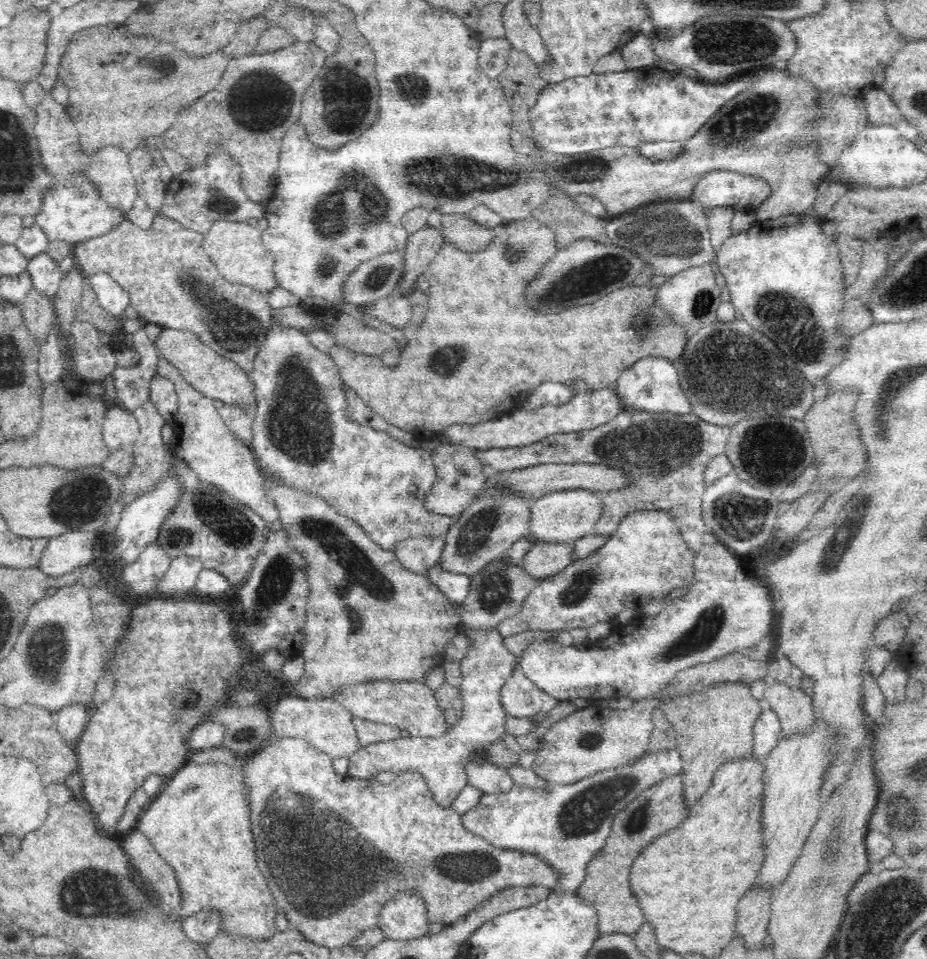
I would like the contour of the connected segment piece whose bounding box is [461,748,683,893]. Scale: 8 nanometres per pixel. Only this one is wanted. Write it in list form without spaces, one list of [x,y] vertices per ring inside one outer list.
[[[664,749],[646,752],[629,766],[606,770],[573,784],[554,784],[548,781],[546,788],[531,788],[515,784],[510,792],[504,794],[485,794],[468,809],[462,817],[468,833],[476,834],[492,846],[504,850],[518,850],[523,854],[535,854],[543,858],[559,874],[559,883],[552,892],[574,893],[579,889],[585,877],[588,861],[604,848],[604,843],[612,834],[613,820],[626,805],[634,801],[637,795],[643,794],[652,786],[660,784],[666,778],[678,775],[683,768],[681,754],[676,749]]]

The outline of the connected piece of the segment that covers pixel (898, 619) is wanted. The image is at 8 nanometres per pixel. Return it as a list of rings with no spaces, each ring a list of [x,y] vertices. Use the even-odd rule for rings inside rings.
[[[896,612],[896,614],[886,616],[884,620],[877,622],[872,630],[872,639],[875,646],[884,646],[890,652],[898,650],[902,646],[908,624],[910,624],[910,620],[908,620],[908,616],[904,612]]]

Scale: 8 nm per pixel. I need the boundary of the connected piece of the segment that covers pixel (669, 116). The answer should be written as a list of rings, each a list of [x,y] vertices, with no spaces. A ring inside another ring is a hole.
[[[655,67],[568,78],[563,82],[547,85],[538,94],[535,106],[529,110],[533,138],[538,146],[563,155],[591,153],[616,145],[638,148],[643,142],[687,141],[721,107],[748,90],[754,82],[754,74],[743,74],[726,83],[705,83],[678,71],[664,71]]]

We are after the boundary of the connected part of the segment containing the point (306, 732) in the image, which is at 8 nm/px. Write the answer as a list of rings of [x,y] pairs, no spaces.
[[[284,698],[280,704],[276,704],[272,712],[272,736],[280,739],[286,736],[290,738],[306,739],[321,753],[326,753],[334,759],[350,759],[360,748],[356,727],[352,723],[353,716],[350,711],[331,698],[303,699]]]

